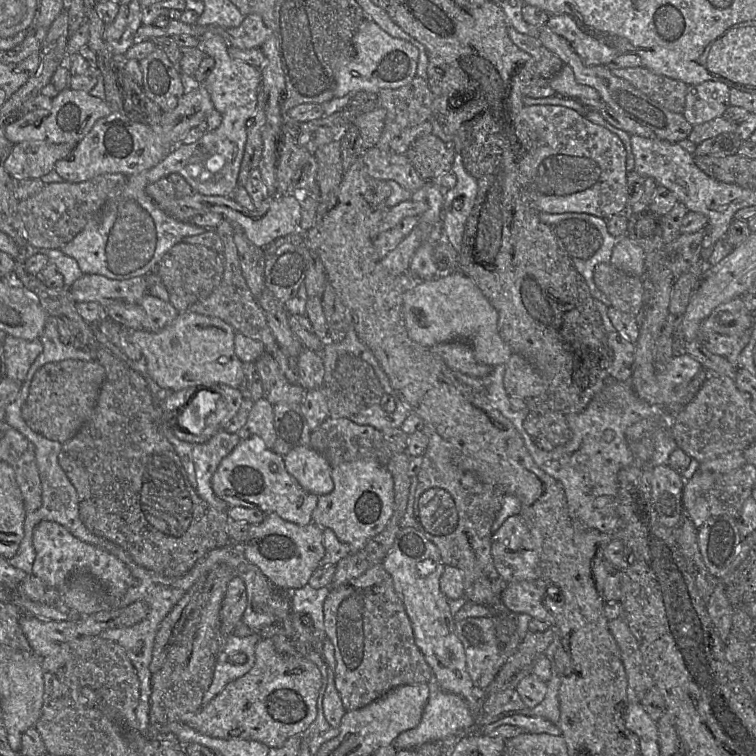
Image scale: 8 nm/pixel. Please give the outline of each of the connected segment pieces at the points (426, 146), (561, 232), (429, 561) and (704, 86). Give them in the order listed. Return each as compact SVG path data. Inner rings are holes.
M433 133L417 138L405 153L416 172L426 181L436 180L442 174L451 171L455 154L453 143L444 142Z
M577 218L560 221L552 229L558 243L571 258L591 258L603 241L601 233L594 225Z
M402 527L382 565L391 576L395 592L403 602L413 629L415 645L429 665L433 677L442 690L459 695L468 703L475 716L476 726L481 698L466 670L464 648L455 632L448 599L440 591L439 582L445 565L439 550L418 529Z
M705 81L688 85L683 116L694 125L723 115L730 106L730 87L720 81Z

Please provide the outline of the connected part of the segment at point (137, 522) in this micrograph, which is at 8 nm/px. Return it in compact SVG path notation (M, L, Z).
M15 260L15 268L12 275L12 281L20 285L28 294L35 297L42 308L47 312L49 318L54 318L57 323L57 329L60 340L63 344L72 346L76 349L89 353L93 360L100 363L106 371L105 381L100 389L97 403L90 418L83 424L77 434L62 444L61 451L58 455L58 462L62 470L74 486L79 505L79 516L88 531L94 535L100 536L109 542L121 547L129 557L139 566L149 570L162 578L178 579L188 573L196 562L204 557L208 552L225 547L230 541L227 533L227 523L229 517L226 511L221 511L204 501L192 488L186 471L183 468L180 458L176 453L173 445L168 441L162 433L161 426L161 409L156 404L153 405L153 398L149 386L145 378L128 366L125 362L117 358L112 352L102 346L95 338L92 325L84 321L76 310L76 302L74 301L69 288L52 289L44 285L39 275L30 274L25 268L25 260Z

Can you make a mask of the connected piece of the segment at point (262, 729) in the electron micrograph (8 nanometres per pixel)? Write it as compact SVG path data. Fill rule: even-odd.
M261 639L255 647L253 667L227 684L209 703L182 722L212 738L256 741L270 748L282 746L294 736L302 736L317 716L316 704L322 678L317 666L304 655L285 655L276 651L271 639Z

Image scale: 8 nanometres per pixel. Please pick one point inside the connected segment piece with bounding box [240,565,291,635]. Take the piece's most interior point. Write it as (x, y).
(266, 604)

